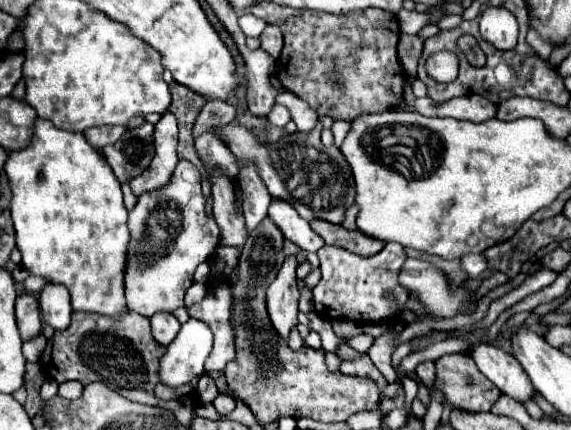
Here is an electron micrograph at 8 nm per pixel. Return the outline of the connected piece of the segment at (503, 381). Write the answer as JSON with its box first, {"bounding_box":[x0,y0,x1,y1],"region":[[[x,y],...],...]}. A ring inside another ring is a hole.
{"bounding_box":[470,344,536,404],"region":[[[478,344],[472,348],[470,354],[472,354],[478,370],[490,382],[494,382],[502,394],[514,398],[520,404],[534,400],[536,390],[534,390],[530,378],[526,376],[524,368],[520,368],[520,362],[512,354],[500,350],[492,344]]]}

